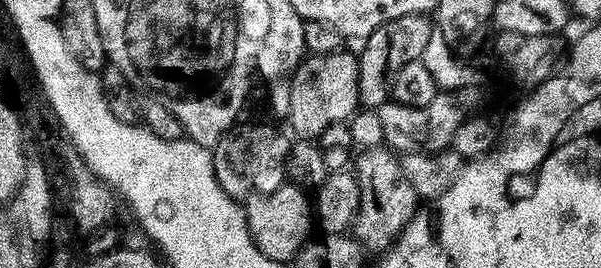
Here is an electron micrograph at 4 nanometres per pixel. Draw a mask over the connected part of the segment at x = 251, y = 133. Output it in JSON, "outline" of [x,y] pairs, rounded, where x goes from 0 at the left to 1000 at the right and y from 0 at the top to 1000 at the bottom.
{"outline":[[[398,455],[373,496],[353,549],[358,664],[379,728],[394,743],[456,713],[463,694],[474,687],[474,601],[483,541],[481,507],[478,515],[453,466]]]}

